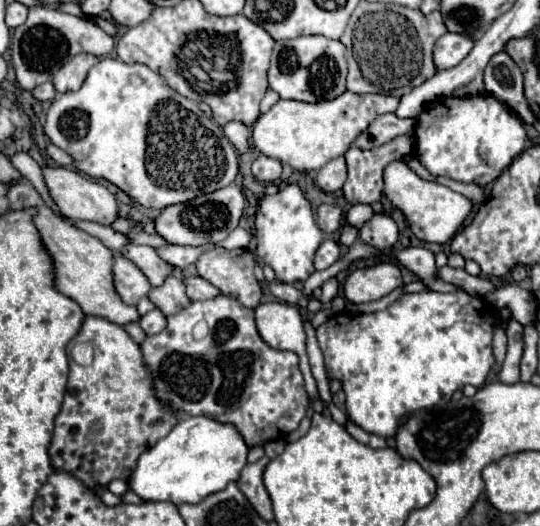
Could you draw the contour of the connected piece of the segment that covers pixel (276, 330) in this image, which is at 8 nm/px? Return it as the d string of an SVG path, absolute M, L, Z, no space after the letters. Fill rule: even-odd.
M265 302L255 308L255 324L265 344L277 350L291 350L301 358L301 372L305 376L305 388L311 400L307 416L311 416L313 414L311 404L319 400L319 392L305 354L305 330L299 310L295 306L281 302Z

